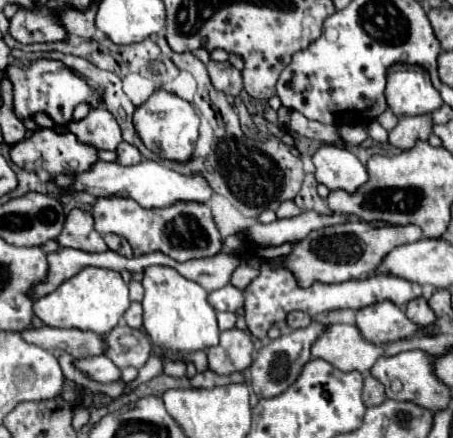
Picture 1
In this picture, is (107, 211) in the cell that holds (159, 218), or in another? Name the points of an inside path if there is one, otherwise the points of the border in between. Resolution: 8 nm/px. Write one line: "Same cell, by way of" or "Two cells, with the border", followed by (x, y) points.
Same cell, by way of (133, 222)

